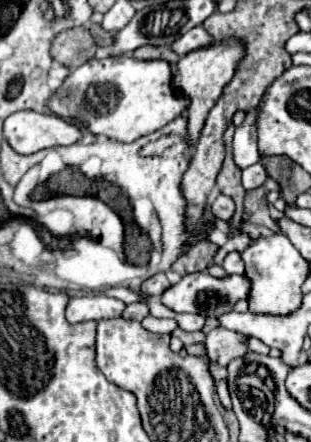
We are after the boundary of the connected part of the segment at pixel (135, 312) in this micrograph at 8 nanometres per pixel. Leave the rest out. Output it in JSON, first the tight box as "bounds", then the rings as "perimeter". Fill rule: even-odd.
{"bounds":[123,302,149,322],"perimeter":[[[135,302],[135,304],[129,304],[129,306],[125,308],[123,318],[125,318],[125,320],[139,320],[139,322],[141,322],[147,314],[149,314],[147,304],[143,304],[143,302]]]}

